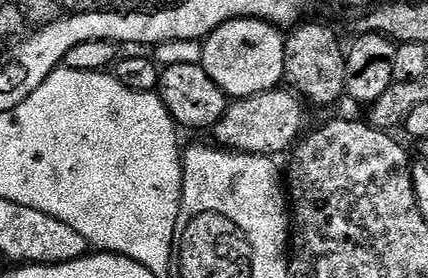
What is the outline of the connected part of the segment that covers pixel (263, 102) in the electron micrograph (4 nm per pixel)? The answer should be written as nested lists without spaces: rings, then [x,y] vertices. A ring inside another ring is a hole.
[[[277,87],[269,92],[258,92],[252,96],[232,99],[225,114],[215,123],[214,143],[224,150],[248,152],[254,156],[275,158],[278,157],[278,152],[286,153],[304,135],[305,104],[294,91],[283,91],[282,87]]]

